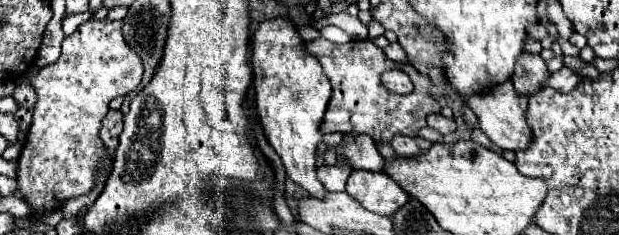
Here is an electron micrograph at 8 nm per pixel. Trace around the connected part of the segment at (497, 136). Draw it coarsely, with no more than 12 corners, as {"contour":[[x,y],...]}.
{"contour":[[511,80],[467,102],[501,150],[531,142],[527,98]]}

